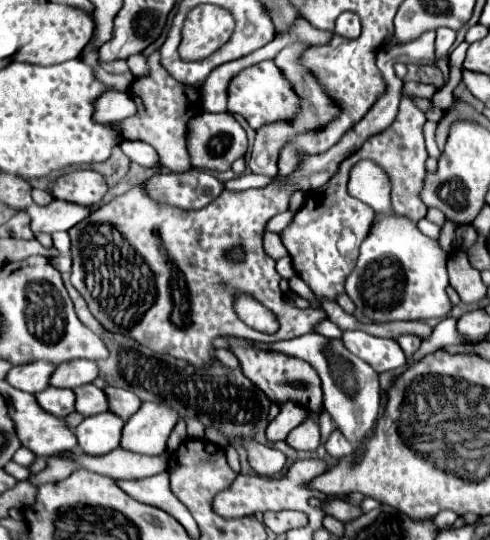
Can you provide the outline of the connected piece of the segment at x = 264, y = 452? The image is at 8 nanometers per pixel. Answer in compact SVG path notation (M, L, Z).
M240 441L248 451L248 459L252 469L262 477L276 477L286 467L286 455L270 445L260 445L254 441Z

